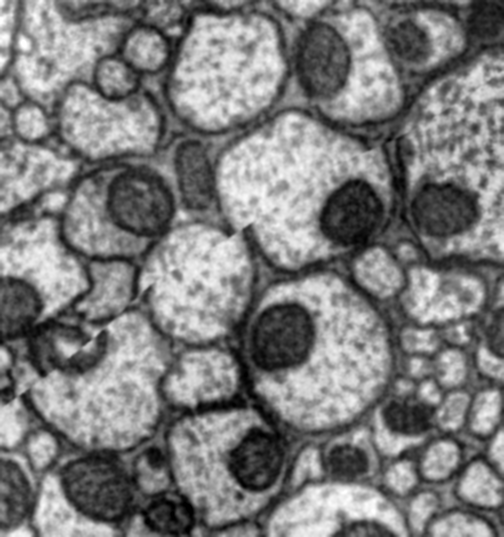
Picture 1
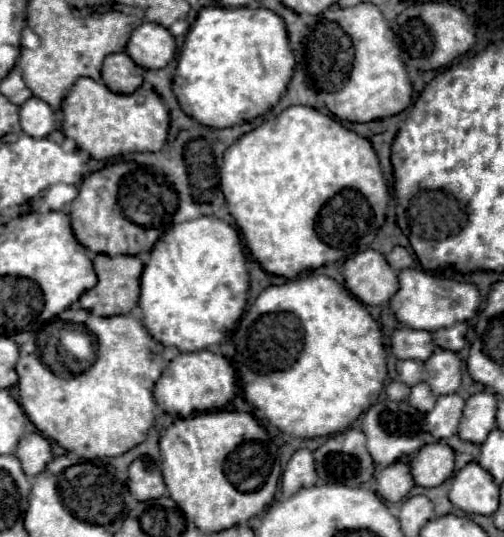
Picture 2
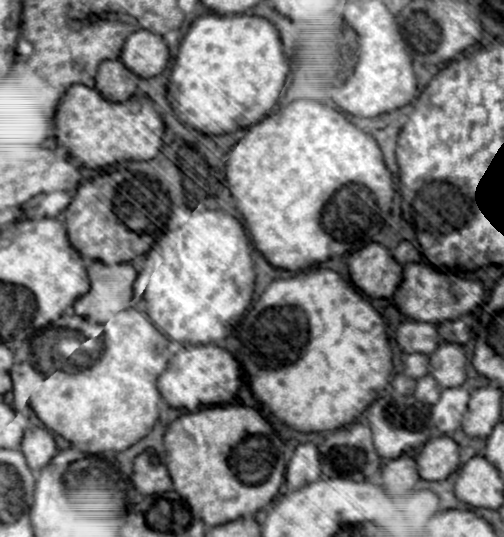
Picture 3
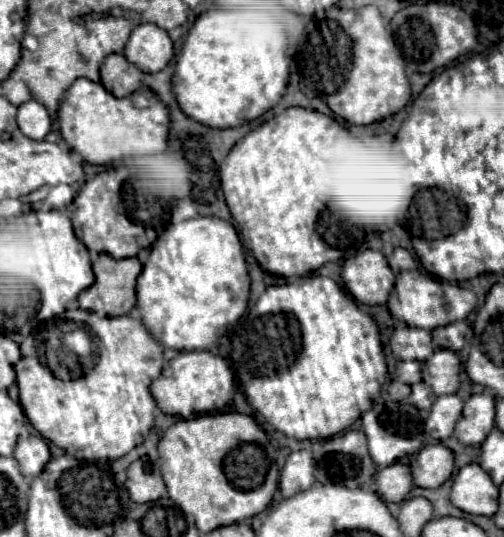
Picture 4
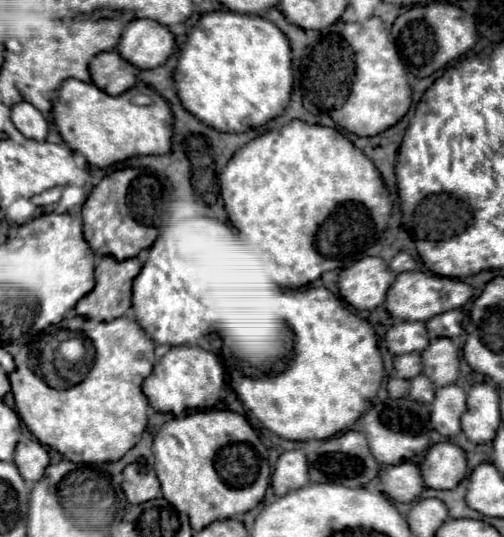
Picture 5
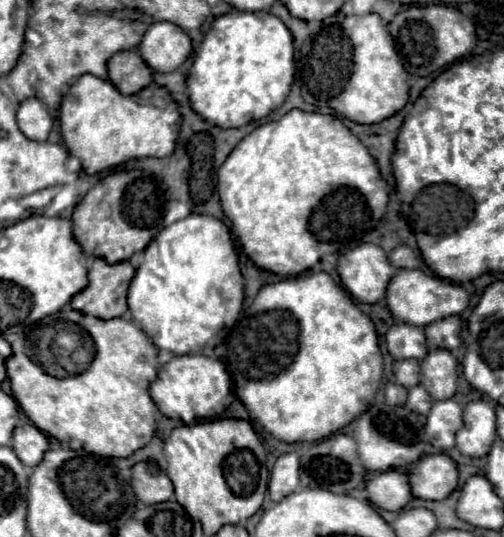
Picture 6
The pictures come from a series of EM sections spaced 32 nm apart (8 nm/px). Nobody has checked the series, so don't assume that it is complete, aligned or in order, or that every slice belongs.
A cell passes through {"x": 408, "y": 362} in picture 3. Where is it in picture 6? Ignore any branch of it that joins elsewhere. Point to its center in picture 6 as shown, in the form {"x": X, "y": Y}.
{"x": 407, "y": 374}

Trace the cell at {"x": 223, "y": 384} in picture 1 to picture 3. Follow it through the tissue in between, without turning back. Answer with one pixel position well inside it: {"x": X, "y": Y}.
{"x": 202, "y": 375}

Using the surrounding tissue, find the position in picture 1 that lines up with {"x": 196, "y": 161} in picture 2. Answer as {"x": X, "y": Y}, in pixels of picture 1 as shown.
{"x": 189, "y": 166}

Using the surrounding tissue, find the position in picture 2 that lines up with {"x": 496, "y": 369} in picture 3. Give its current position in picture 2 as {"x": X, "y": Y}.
{"x": 491, "y": 376}

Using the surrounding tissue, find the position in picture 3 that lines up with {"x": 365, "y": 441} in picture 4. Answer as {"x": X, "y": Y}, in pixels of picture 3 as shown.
{"x": 370, "y": 434}

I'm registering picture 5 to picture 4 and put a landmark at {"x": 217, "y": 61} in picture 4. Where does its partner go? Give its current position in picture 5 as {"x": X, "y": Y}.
{"x": 223, "y": 61}

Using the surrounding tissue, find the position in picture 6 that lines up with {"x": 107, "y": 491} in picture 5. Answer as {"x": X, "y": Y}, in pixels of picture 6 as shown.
{"x": 114, "y": 483}

